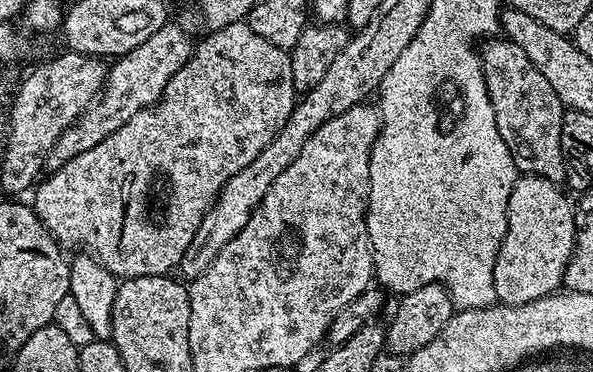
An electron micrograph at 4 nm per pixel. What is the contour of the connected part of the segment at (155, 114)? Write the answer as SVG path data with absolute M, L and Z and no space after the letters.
M245 22L229 24L203 37L202 41L200 39L197 41L190 60L184 62L184 66L180 66L176 74L172 74L164 94L152 107L140 110L140 114L128 118L128 122L124 122L124 126L120 126L116 134L108 134L108 138L104 138L100 146L92 146L92 150L84 150L84 154L76 154L76 158L64 162L64 166L53 169L50 177L46 181L43 179L33 189L34 212L59 245L69 250L73 244L79 244L82 247L79 249L85 255L93 256L100 262L100 266L109 270L113 276L117 276L119 281L173 273L177 269L180 258L184 258L184 250L188 250L194 231L202 225L206 212L210 211L211 205L218 199L219 190L226 185L228 178L232 178L232 174L240 174L240 170L244 170L244 166L248 166L248 162L252 162L252 158L256 158L256 154L260 154L260 150L264 150L276 138L293 112L296 93L292 82L292 62L287 49L272 46L268 38L260 38L260 34L256 34L256 30L252 30Z

